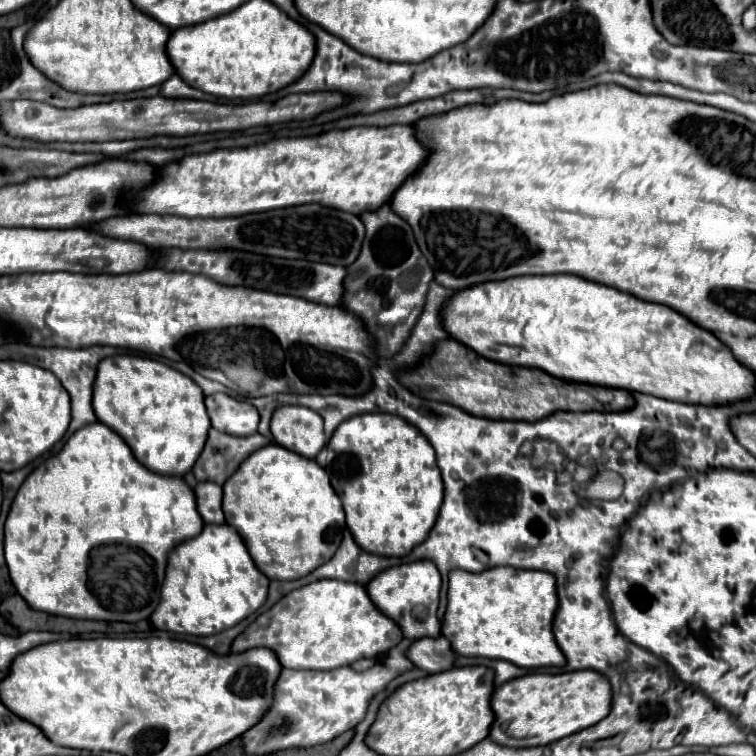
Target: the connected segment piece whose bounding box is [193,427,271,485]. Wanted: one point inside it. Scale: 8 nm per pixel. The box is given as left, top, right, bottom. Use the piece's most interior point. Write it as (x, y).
(223, 453)

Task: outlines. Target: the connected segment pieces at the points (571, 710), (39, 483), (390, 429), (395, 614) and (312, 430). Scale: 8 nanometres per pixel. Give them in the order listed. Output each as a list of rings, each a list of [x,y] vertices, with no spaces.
[[[569,671],[559,675],[531,673],[511,679],[499,685],[493,693],[491,707],[495,723],[491,727],[491,739],[507,747],[535,747],[549,745],[557,739],[583,731],[611,711],[613,689],[605,675],[597,671]]]
[[[95,423],[95,425],[87,425],[83,429],[77,429],[65,443],[65,447],[49,457],[43,465],[39,465],[27,479],[25,483],[19,487],[13,503],[11,503],[11,511],[7,515],[5,521],[5,559],[7,559],[7,567],[9,567],[9,575],[11,581],[17,589],[17,593],[29,603],[29,607],[49,613],[49,615],[61,615],[61,617],[71,617],[71,619],[97,619],[97,621],[125,621],[125,623],[135,623],[141,619],[149,619],[149,615],[155,611],[155,607],[159,605],[159,591],[165,579],[165,567],[167,567],[167,555],[169,551],[199,535],[203,529],[203,519],[199,517],[199,511],[195,509],[195,493],[193,489],[183,481],[183,477],[171,477],[171,475],[159,475],[149,471],[147,467],[139,465],[139,461],[135,461],[131,449],[127,447],[127,443],[107,425],[103,423]]]
[[[361,413],[343,421],[335,429],[327,449],[331,455],[325,469],[331,477],[333,489],[341,497],[347,515],[347,527],[361,549],[383,557],[403,557],[411,553],[413,547],[423,543],[443,501],[443,479],[431,443],[419,429],[415,429],[415,425],[391,413]]]
[[[413,561],[403,563],[379,573],[379,577],[371,579],[367,585],[369,597],[373,603],[391,617],[403,631],[407,639],[419,637],[435,637],[441,633],[441,623],[437,619],[437,605],[439,605],[439,591],[441,591],[441,575],[435,569],[433,561]]]
[[[279,407],[271,419],[271,433],[277,445],[311,459],[325,445],[323,417],[307,407]]]

